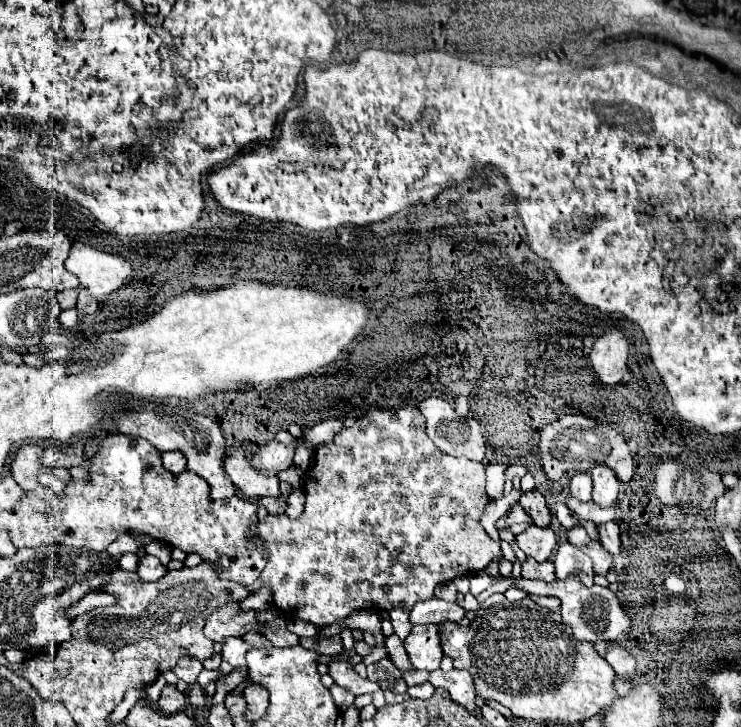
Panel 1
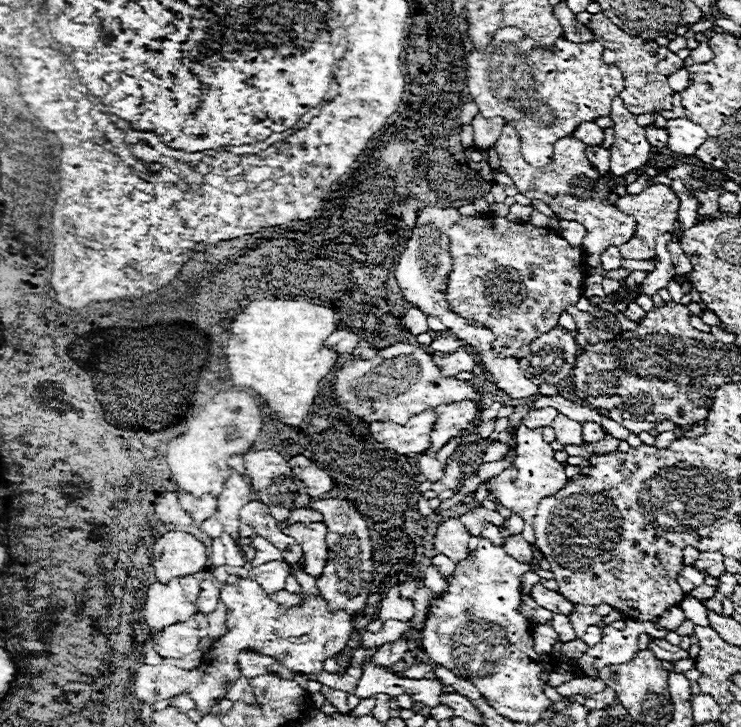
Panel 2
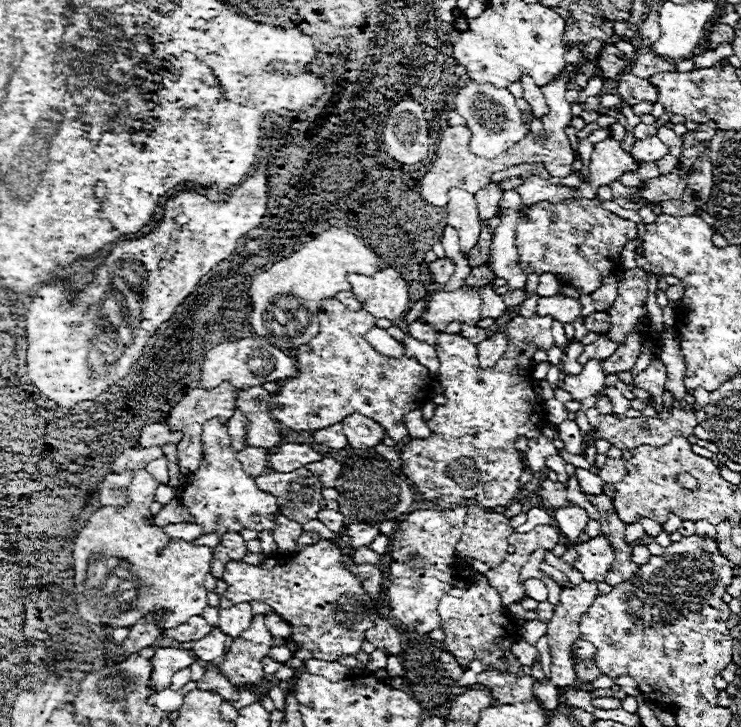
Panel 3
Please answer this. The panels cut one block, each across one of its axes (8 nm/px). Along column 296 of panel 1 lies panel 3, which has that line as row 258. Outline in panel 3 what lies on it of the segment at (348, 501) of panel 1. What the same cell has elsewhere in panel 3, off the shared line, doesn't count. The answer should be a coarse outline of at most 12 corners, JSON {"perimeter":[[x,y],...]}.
{"perimeter":[[594,200],[518,218],[524,274],[584,294],[614,272],[636,222]]}

